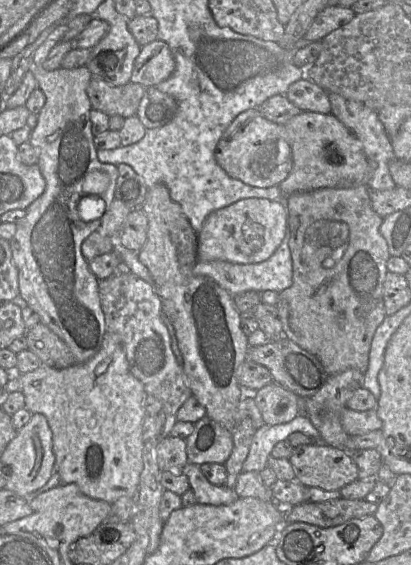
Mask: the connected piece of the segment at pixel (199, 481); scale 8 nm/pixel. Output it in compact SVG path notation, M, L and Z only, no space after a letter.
M187 463L183 472L188 476L190 489L193 490L197 503L224 505L233 503L238 495L233 488L226 485L215 485L209 482L200 469L200 465Z

